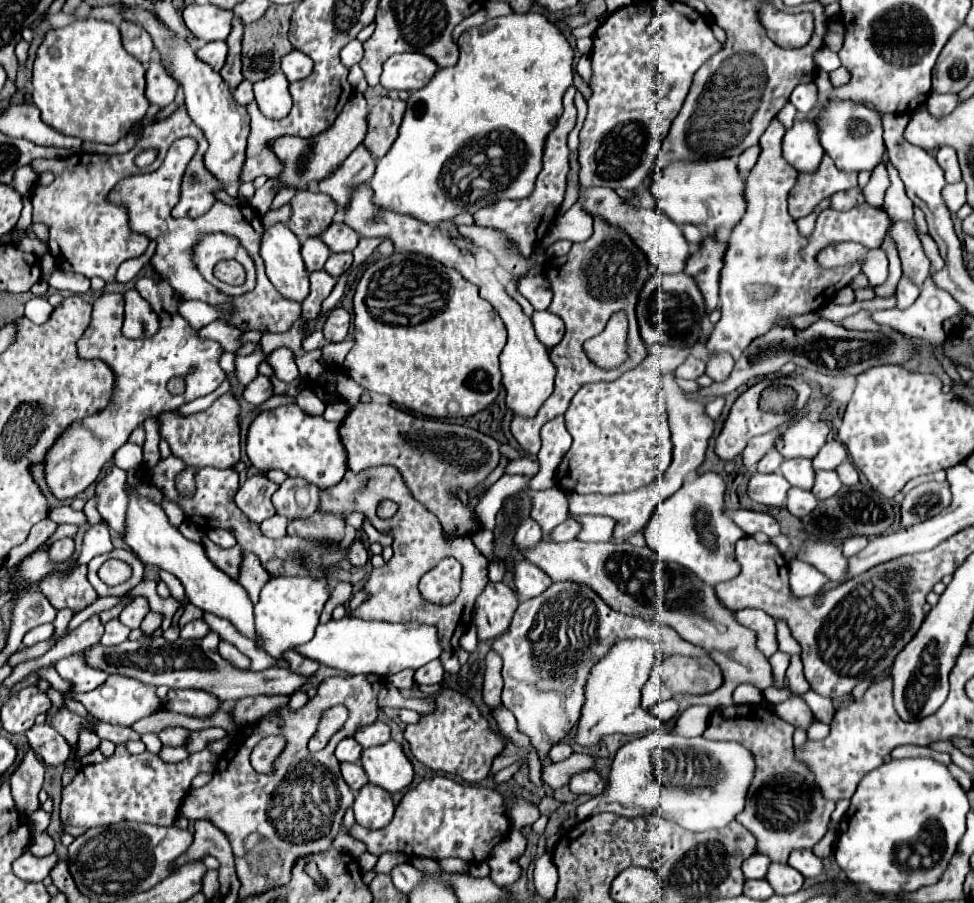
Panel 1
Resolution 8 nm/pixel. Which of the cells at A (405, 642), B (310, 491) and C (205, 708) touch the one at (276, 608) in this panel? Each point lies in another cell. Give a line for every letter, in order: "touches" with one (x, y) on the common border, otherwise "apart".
A: touches (310, 639)
B: apart
C: apart

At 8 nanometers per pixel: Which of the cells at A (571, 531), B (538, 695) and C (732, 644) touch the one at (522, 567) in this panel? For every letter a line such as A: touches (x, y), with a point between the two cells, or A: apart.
A: apart
B: touches (537, 595)
C: touches (540, 568)

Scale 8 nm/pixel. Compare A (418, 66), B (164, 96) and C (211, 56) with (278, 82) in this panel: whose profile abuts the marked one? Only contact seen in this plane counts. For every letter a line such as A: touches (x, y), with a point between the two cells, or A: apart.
A: apart
B: apart
C: apart

